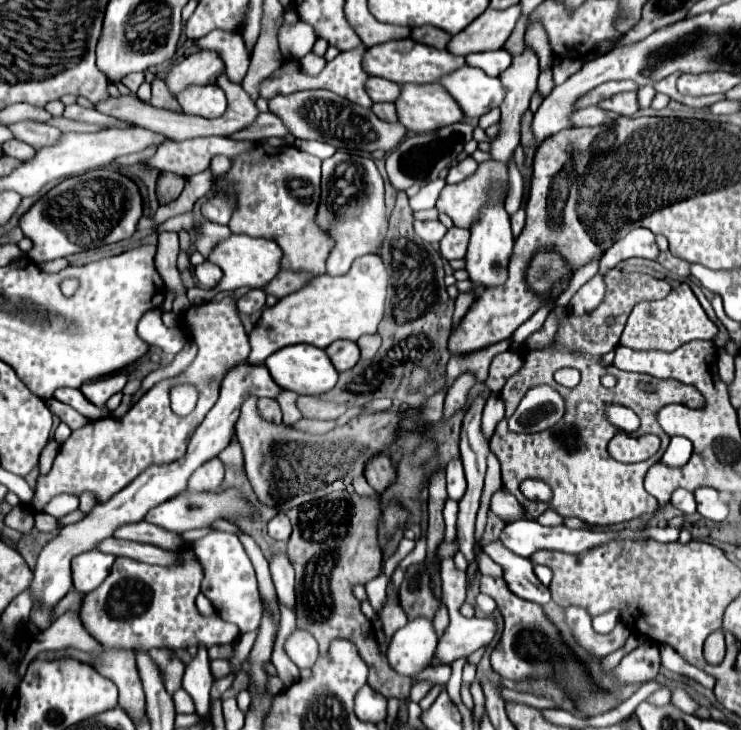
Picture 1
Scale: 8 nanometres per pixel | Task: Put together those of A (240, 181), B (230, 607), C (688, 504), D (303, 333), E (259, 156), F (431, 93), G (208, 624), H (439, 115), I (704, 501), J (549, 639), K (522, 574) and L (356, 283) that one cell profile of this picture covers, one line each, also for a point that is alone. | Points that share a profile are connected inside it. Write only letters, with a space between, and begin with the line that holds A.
A E
B
C
D L
F H
G
I
J
K

